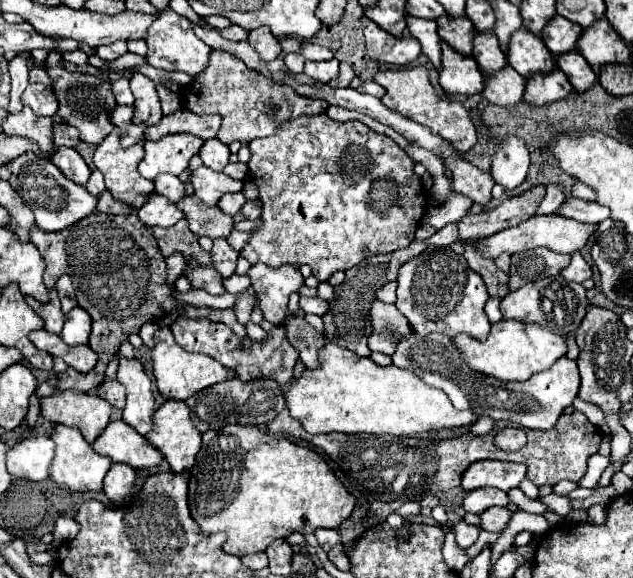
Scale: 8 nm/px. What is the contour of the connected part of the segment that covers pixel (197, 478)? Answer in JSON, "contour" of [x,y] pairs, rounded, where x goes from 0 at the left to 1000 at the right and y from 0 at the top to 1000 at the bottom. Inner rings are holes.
{"contour":[[[355,737],[321,751],[321,772],[308,792],[299,824],[299,882],[314,907],[321,927],[355,920],[359,934],[349,945],[359,958],[387,962],[415,955],[431,934],[450,931],[460,920],[498,920],[501,913],[536,913],[561,875],[561,862],[545,848],[513,796],[460,761],[438,761],[406,737]]]}

